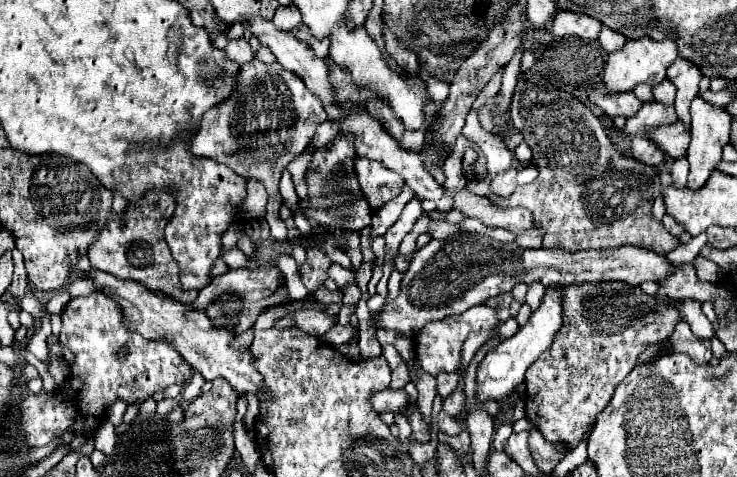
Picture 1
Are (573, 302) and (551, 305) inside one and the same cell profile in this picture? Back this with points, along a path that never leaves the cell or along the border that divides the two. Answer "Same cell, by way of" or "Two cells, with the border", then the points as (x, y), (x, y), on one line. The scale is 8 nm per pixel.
Two cells, with the border (525, 380), (528, 367), (552, 345), (555, 334), (562, 328), (564, 287)

